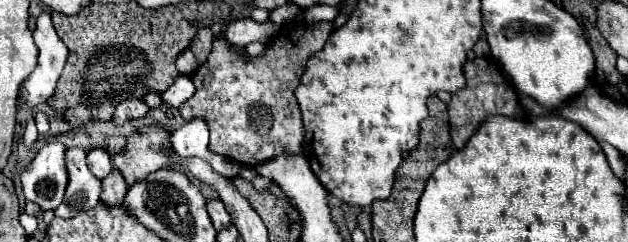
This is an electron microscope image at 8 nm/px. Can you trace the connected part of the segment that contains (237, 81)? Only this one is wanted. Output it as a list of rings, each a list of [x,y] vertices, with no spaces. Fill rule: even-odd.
[[[332,23],[298,25],[296,31],[304,33],[308,41],[288,41],[286,35],[278,35],[268,43],[260,57],[242,57],[232,51],[226,39],[216,39],[206,63],[190,75],[196,85],[196,93],[184,105],[178,107],[184,121],[202,119],[210,129],[208,149],[226,159],[240,163],[242,167],[258,167],[280,153],[300,153],[304,141],[302,115],[294,89],[300,83],[306,61],[324,47],[332,33]]]

